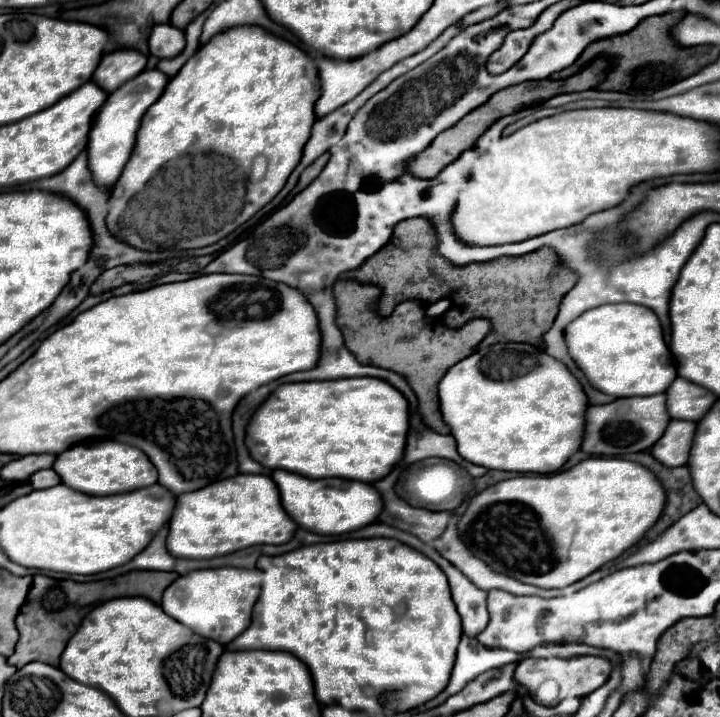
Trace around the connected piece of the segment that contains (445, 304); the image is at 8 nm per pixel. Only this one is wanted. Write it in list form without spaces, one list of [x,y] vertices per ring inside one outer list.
[[[448,298],[442,299],[434,304],[431,304],[426,310],[428,317],[438,317],[443,315],[451,306],[451,300]]]

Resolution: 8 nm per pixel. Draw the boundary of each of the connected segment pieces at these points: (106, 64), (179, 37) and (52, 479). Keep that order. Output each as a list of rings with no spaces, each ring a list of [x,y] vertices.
[[[117,50],[105,54],[99,66],[95,68],[91,82],[97,84],[107,94],[111,94],[117,88],[121,88],[125,82],[135,78],[139,72],[143,72],[145,62],[147,58],[137,50]]]
[[[157,24],[149,36],[149,52],[157,58],[175,58],[185,48],[183,30],[171,24]]]
[[[39,470],[29,478],[29,482],[33,484],[35,490],[41,490],[41,488],[51,488],[51,486],[61,484],[61,478],[55,470]]]

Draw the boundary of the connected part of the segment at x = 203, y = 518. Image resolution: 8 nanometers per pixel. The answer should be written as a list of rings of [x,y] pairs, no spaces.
[[[239,474],[177,498],[175,516],[169,522],[167,550],[177,558],[215,558],[255,544],[285,544],[295,530],[297,524],[283,510],[271,476]]]

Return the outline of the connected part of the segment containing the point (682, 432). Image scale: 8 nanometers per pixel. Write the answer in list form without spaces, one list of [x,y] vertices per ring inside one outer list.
[[[671,420],[663,440],[651,448],[651,454],[665,466],[685,466],[689,460],[689,450],[693,446],[695,422]]]

